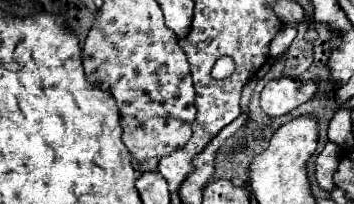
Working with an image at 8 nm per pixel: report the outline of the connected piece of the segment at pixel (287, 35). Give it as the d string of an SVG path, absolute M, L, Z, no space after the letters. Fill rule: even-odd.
M291 27L281 29L281 33L277 33L277 37L271 41L271 57L281 57L287 51L287 47L291 45L291 41L295 39L295 35L297 33L293 33Z

